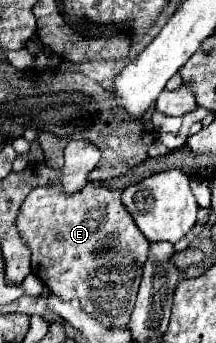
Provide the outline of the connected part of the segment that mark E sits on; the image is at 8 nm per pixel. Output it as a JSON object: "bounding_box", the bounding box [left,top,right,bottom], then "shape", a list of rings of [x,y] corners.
{"bounding_box":[18,183,150,327],"shape":[[[88,183],[80,193],[68,196],[60,193],[60,189],[54,185],[36,187],[20,209],[18,231],[22,233],[22,239],[30,243],[34,273],[54,295],[60,295],[60,299],[80,299],[84,309],[108,323],[108,327],[128,325],[128,315],[132,313],[138,285],[142,281],[144,263],[150,255],[150,241],[138,231],[132,215],[122,205],[122,189],[94,187]]]}

